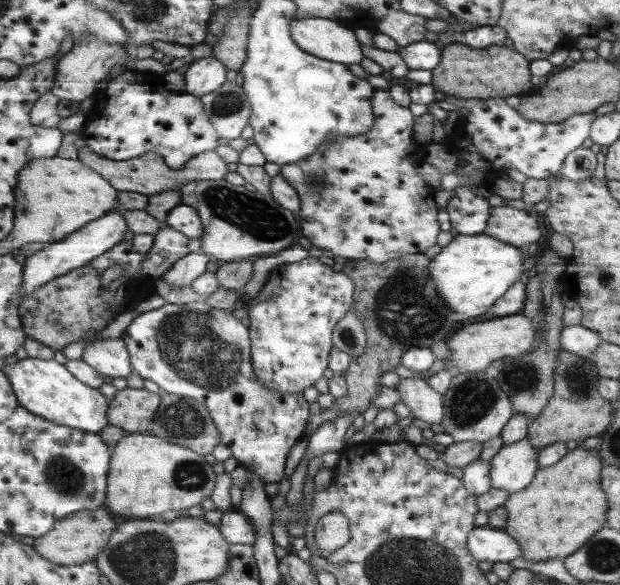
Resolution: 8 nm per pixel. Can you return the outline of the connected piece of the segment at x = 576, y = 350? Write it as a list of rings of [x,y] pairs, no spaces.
[[[580,325],[566,326],[561,333],[561,347],[572,354],[591,360],[596,352],[596,346],[602,342],[598,334]]]

